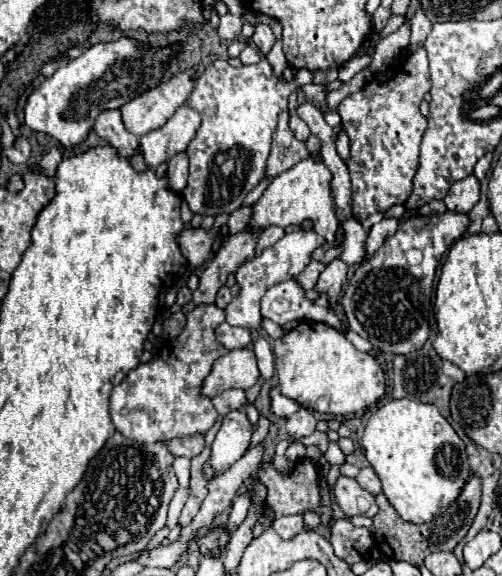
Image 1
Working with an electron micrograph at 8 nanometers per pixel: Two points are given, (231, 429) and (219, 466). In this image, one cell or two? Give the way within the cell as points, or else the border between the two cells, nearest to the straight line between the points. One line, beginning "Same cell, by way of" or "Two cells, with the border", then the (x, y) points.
Same cell, by way of (227, 448)

